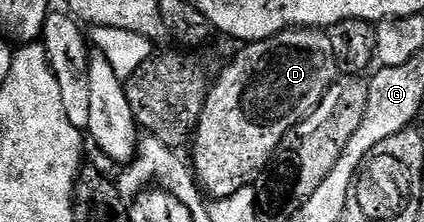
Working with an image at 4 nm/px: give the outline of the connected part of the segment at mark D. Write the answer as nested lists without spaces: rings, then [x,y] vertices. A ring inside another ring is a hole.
[[[285,28],[274,36],[247,43],[237,64],[216,80],[205,120],[200,120],[192,136],[192,172],[201,191],[215,201],[237,197],[238,191],[265,169],[284,136],[317,107],[339,76],[330,33],[321,28]]]

